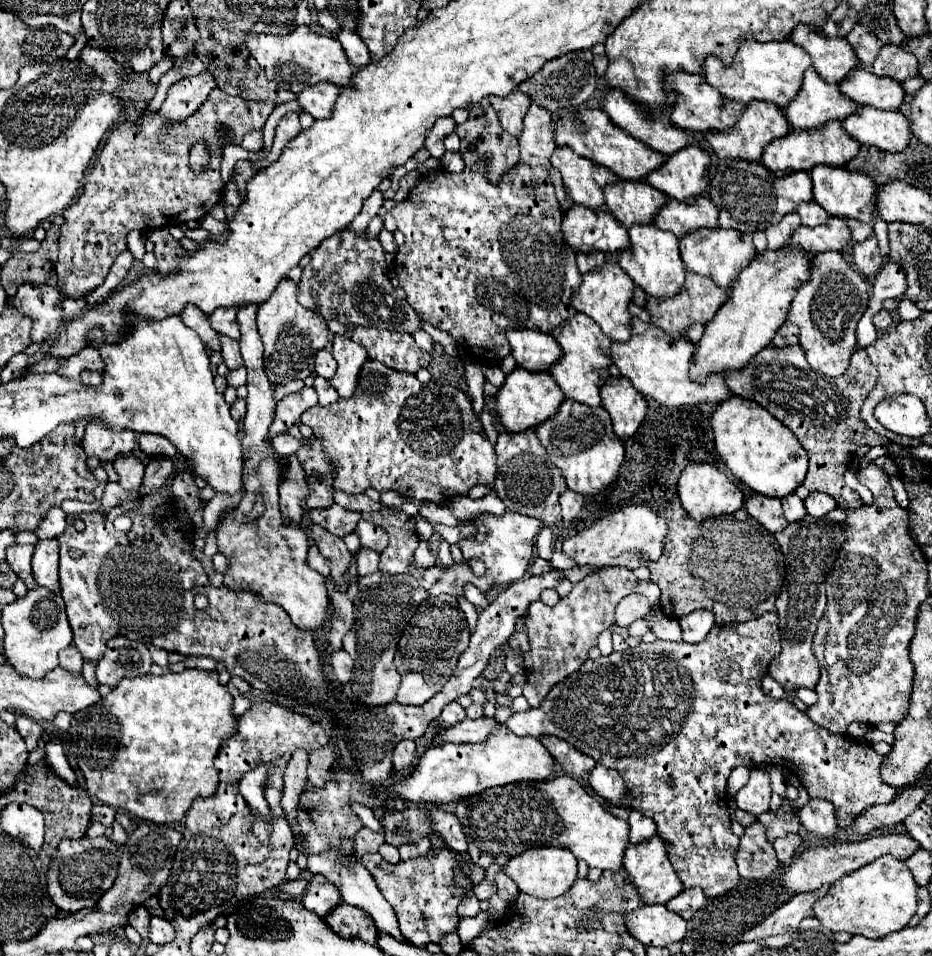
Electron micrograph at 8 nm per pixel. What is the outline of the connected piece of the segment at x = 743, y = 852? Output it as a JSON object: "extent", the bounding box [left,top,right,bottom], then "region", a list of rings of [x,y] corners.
{"extent":[736,824,778,880],"region":[[[752,824],[746,828],[746,834],[740,838],[740,848],[736,854],[738,872],[744,880],[760,880],[778,868],[776,852],[766,840],[764,826]]]}

